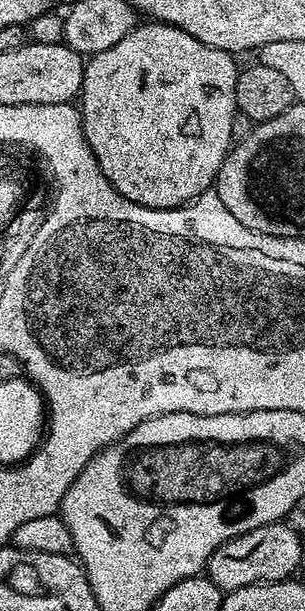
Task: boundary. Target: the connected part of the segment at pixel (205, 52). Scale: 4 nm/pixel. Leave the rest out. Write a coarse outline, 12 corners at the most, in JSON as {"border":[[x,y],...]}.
{"border":[[177,26],[87,59],[84,139],[126,200],[213,189],[238,65]]}

